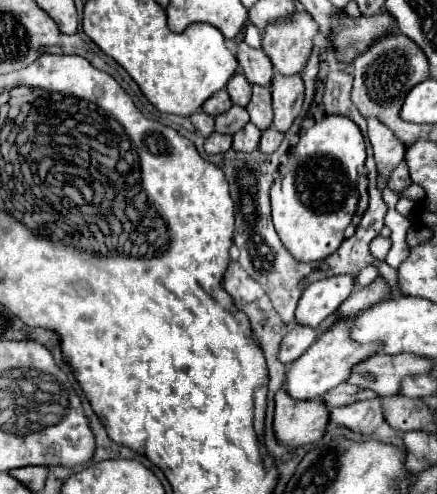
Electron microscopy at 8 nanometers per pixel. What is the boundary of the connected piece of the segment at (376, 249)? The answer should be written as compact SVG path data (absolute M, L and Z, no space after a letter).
M376 237L372 243L370 243L370 253L374 255L376 261L384 261L388 251L390 251L390 245L392 241L390 239L384 239L384 237Z

